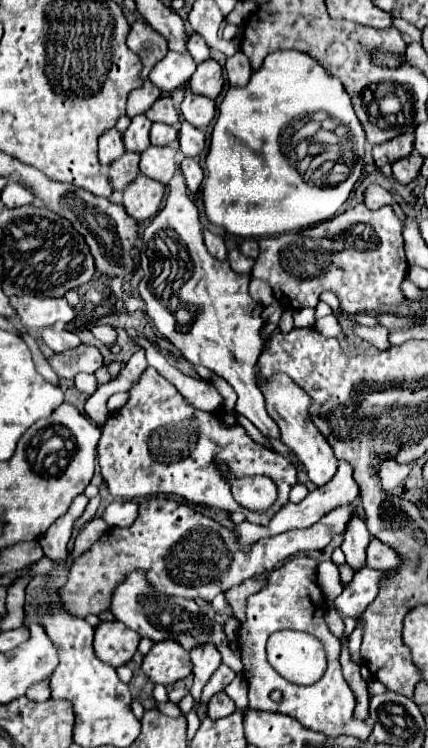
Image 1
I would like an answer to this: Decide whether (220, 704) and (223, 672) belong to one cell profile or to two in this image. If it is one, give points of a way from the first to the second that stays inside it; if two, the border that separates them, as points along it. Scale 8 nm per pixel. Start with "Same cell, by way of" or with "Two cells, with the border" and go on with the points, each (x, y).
Two cells, with the border (207, 715), (205, 712), (205, 707), (208, 706), (210, 698), (215, 693), (223, 692)

